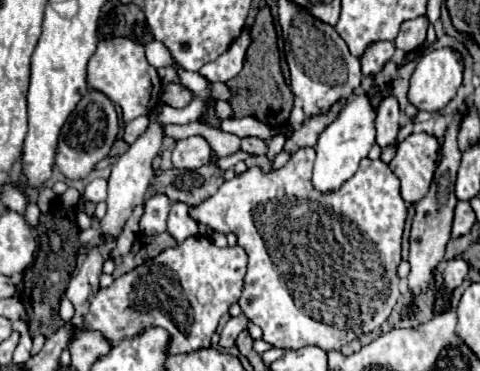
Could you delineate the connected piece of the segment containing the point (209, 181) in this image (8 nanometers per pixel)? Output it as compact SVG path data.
M213 162L201 166L199 170L165 170L159 172L159 164L153 164L155 176L151 180L155 194L165 194L171 200L181 200L189 206L195 206L217 192L217 188L224 182L223 172Z

